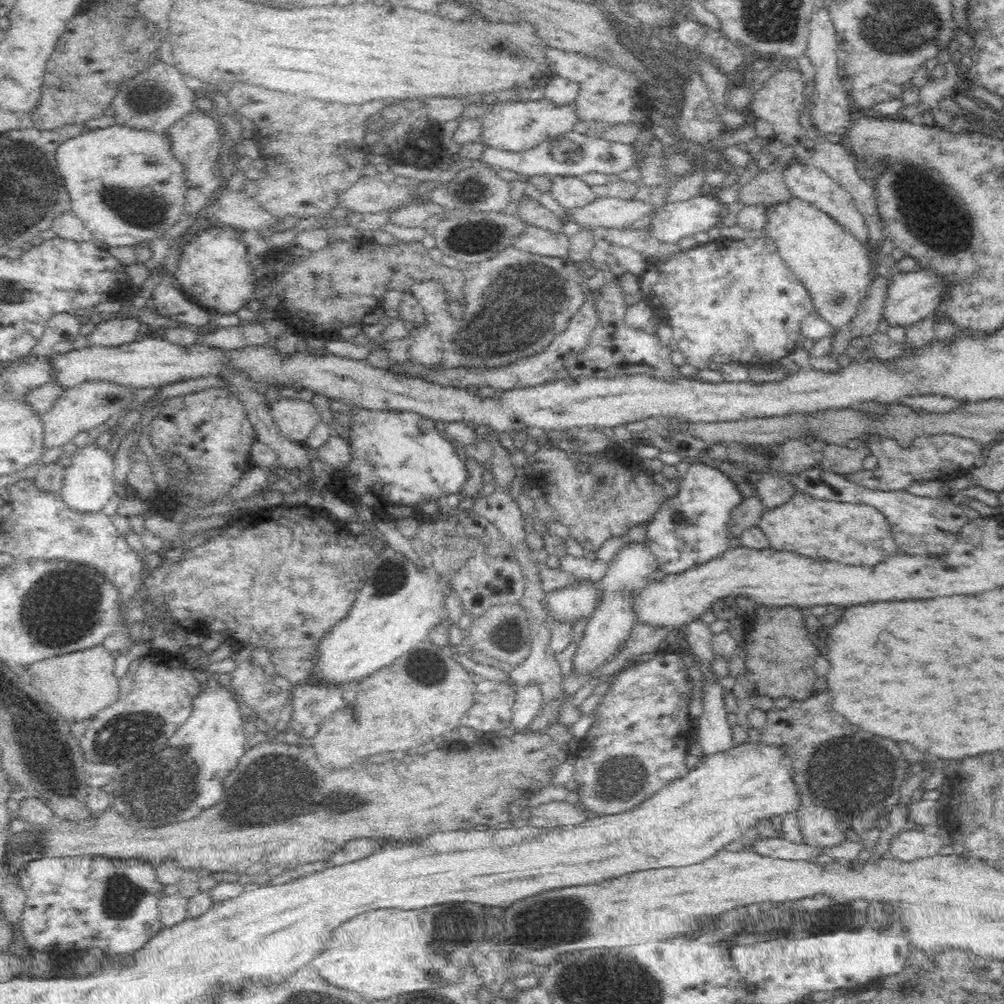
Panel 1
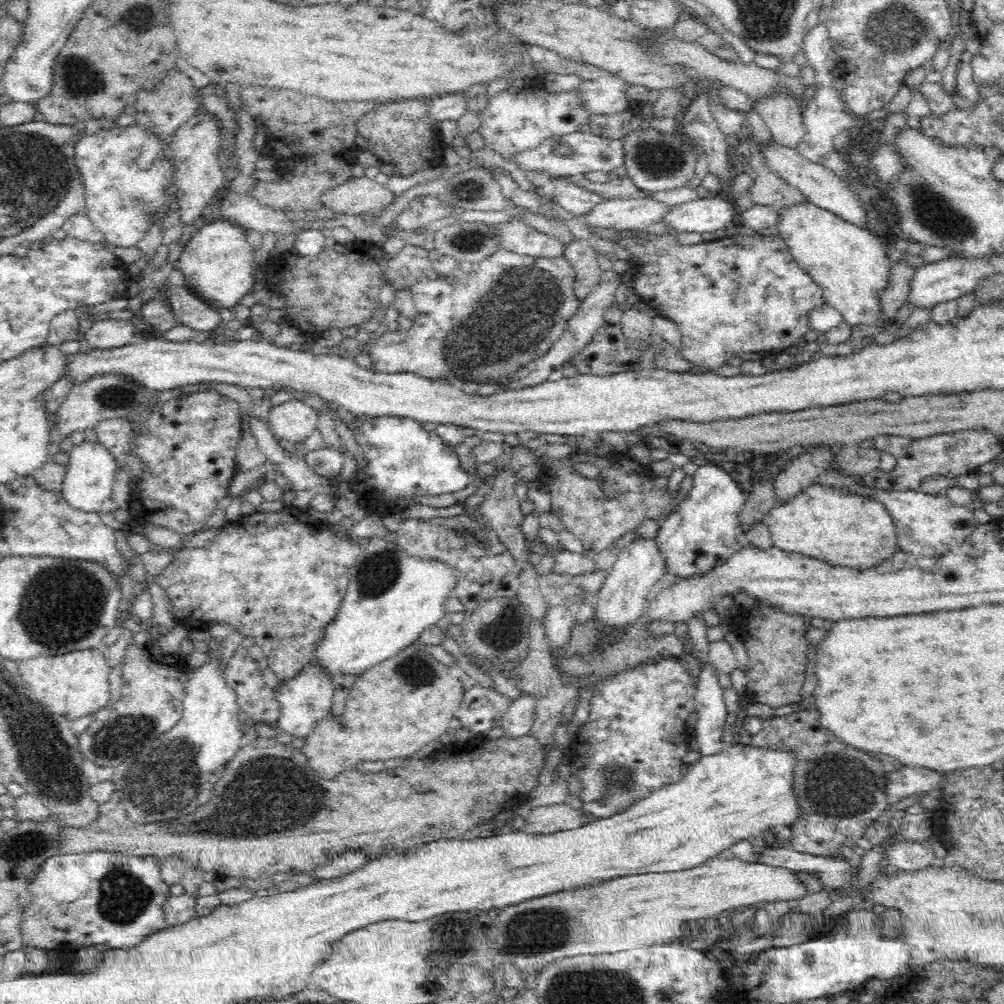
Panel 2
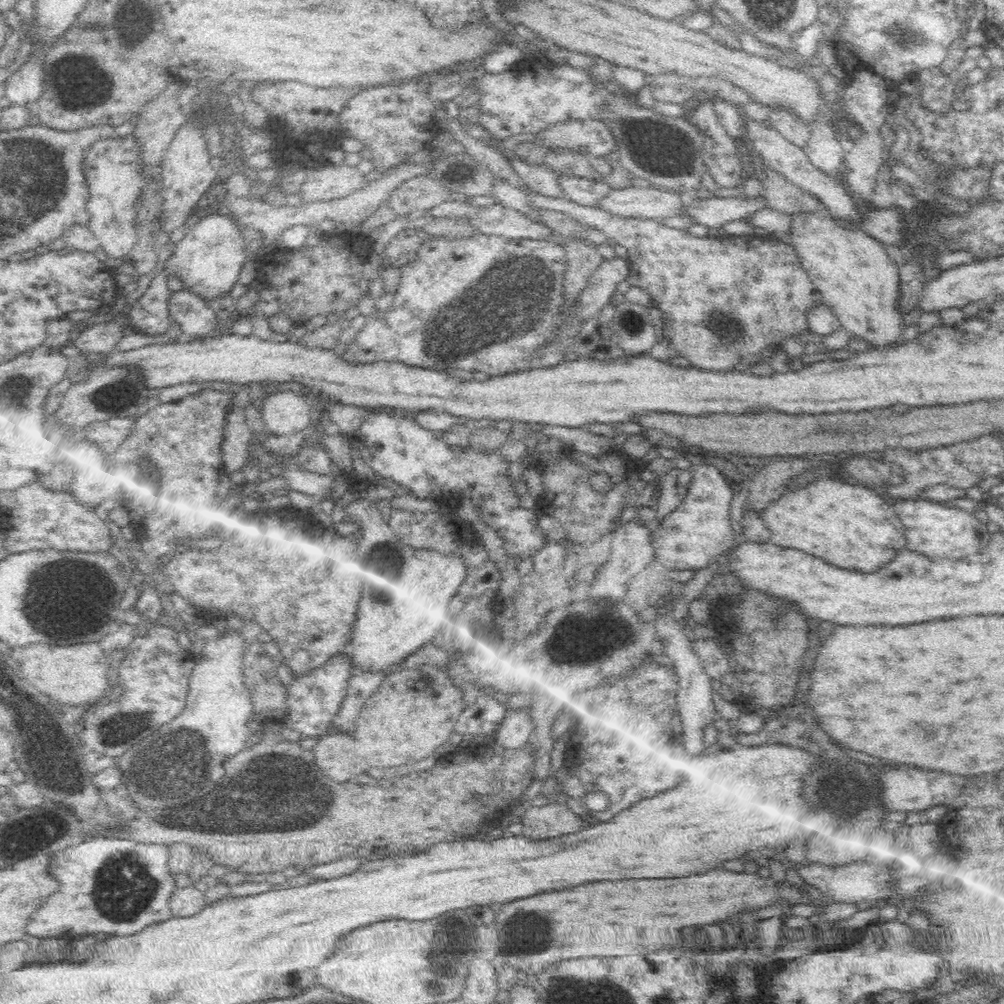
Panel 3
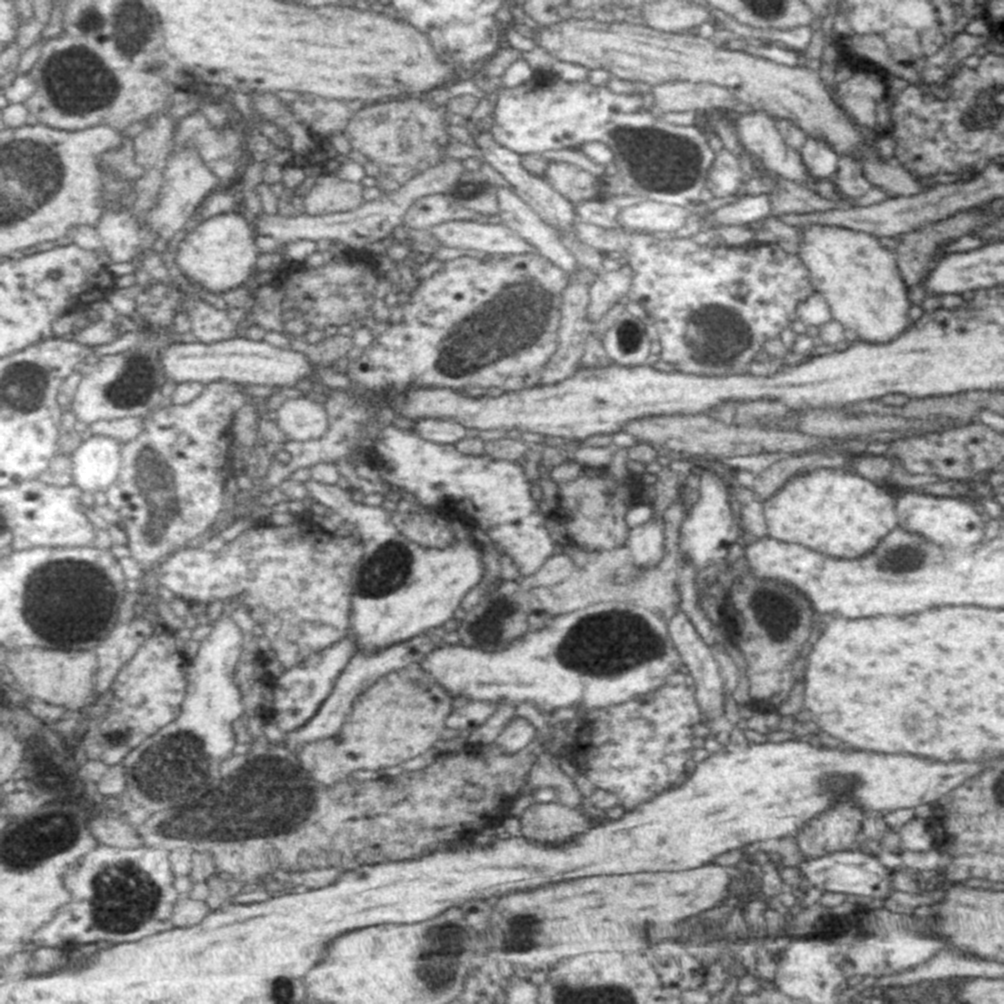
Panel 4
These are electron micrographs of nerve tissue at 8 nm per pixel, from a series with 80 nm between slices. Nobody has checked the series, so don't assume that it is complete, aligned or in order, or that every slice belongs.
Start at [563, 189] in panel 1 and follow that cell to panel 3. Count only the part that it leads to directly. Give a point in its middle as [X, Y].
[587, 193]

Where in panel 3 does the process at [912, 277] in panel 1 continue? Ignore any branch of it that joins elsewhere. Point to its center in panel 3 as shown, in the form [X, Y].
[978, 281]

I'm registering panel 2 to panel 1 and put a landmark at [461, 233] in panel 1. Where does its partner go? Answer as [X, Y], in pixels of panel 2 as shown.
[457, 234]

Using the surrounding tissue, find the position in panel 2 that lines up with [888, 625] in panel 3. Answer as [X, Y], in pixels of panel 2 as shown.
[879, 618]

